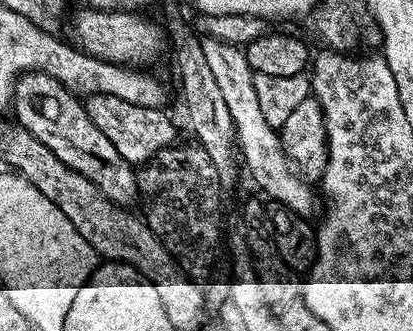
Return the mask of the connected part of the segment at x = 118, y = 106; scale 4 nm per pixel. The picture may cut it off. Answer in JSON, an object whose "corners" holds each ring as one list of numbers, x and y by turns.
{"corners":[[94,94,84,102,84,111,94,120,98,132,118,148,118,156,122,156,133,164,149,161,159,150,166,150,177,141,176,126,163,113,163,109,152,106,135,106,126,100,118,100,118,96]]}

